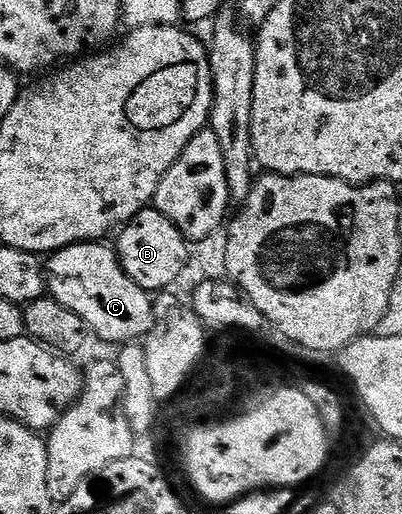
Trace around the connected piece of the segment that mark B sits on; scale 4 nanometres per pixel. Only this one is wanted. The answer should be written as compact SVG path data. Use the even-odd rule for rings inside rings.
M155 207L142 210L134 219L119 230L114 252L121 268L131 281L149 293L155 293L169 286L171 288L182 271L185 261L190 256L189 242L180 236L174 228Z

